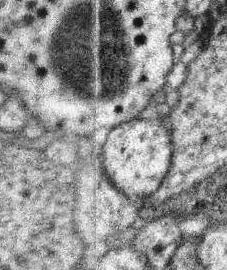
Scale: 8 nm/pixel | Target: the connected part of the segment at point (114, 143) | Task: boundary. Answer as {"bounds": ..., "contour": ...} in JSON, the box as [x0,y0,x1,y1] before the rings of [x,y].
{"bounds":[100,116,174,198],"contour":[[[164,116],[159,120],[137,119],[108,132],[107,140],[100,144],[103,166],[113,184],[131,198],[152,197],[166,181],[174,164],[174,136],[165,128]]]}

